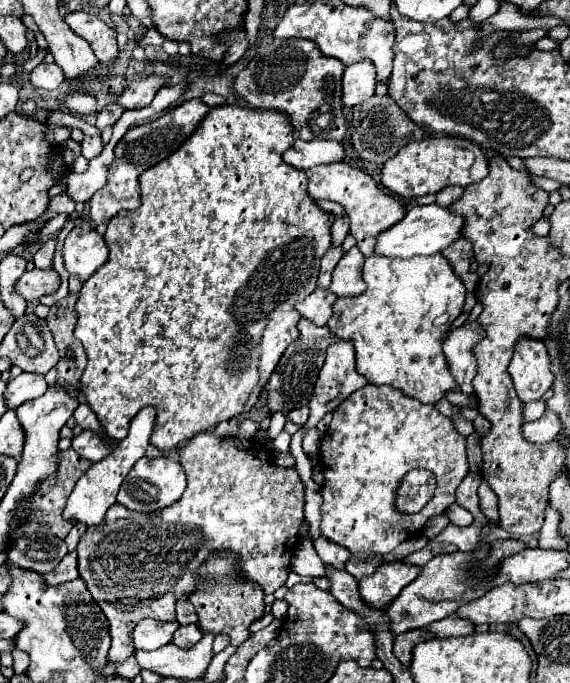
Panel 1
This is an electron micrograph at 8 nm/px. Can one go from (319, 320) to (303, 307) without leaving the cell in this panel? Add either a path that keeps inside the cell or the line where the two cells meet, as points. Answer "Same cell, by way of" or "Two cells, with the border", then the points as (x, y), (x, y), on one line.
Same cell, by way of (314, 310)

